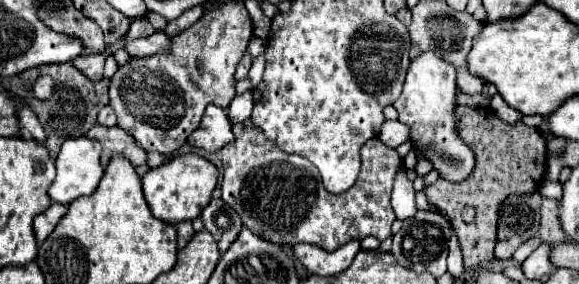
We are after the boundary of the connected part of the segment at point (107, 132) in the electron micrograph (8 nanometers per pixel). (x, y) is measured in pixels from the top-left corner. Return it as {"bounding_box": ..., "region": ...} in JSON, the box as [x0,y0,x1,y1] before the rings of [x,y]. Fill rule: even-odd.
{"bounding_box":[87,125,147,167],"region":[[[95,125],[95,127],[91,127],[87,137],[97,139],[103,145],[103,155],[101,155],[103,167],[109,165],[111,155],[123,155],[125,159],[131,161],[133,167],[147,163],[147,153],[141,147],[137,147],[135,139],[131,135],[127,135],[127,131],[123,131],[121,127]]]}

